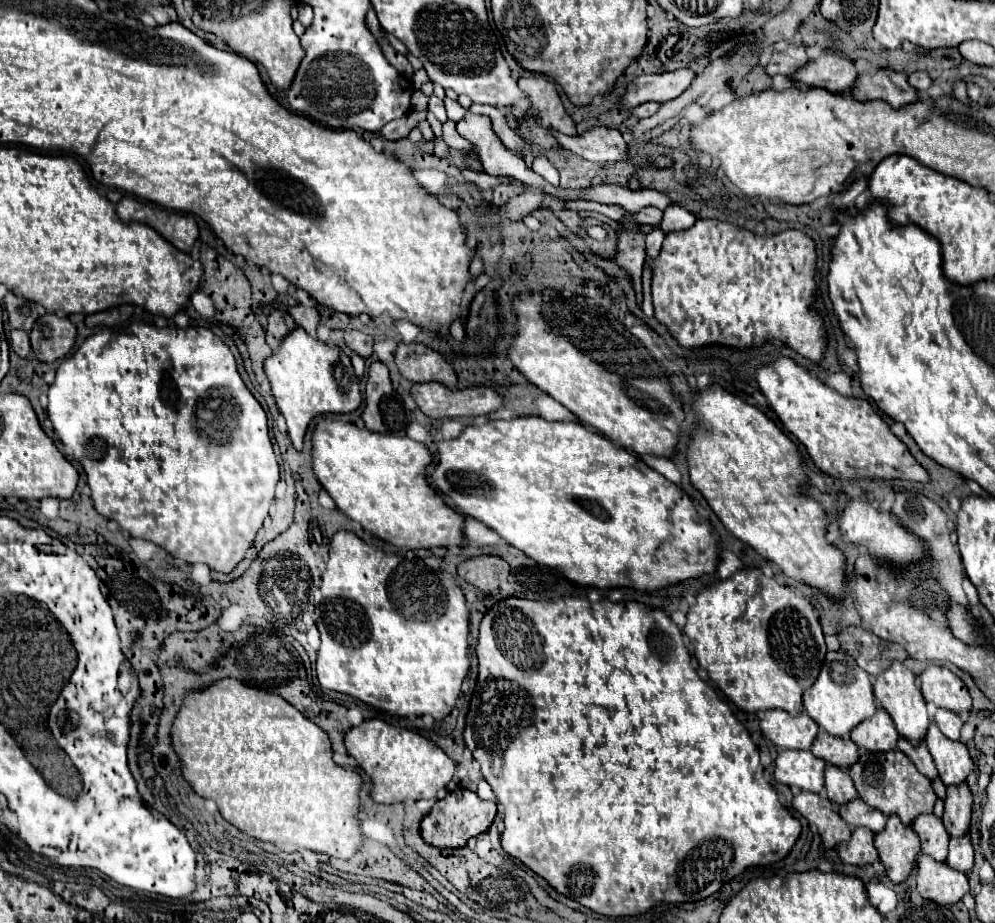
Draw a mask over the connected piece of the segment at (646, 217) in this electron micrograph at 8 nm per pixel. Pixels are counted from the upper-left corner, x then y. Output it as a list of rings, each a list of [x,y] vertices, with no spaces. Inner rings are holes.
[[[652,206],[643,208],[640,212],[634,214],[634,220],[639,224],[644,225],[658,225],[663,217],[663,211],[658,210]]]

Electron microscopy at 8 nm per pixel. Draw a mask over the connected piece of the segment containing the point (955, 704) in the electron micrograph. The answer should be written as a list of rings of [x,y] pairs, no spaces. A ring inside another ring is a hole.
[[[930,666],[920,674],[920,682],[926,702],[954,714],[968,714],[972,710],[972,700],[966,686],[948,668]]]

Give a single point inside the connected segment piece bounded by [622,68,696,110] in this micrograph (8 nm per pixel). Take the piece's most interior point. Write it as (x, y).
(664, 87)

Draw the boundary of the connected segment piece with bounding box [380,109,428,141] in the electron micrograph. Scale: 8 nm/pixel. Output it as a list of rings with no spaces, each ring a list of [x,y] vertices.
[[[427,109],[420,112],[411,111],[399,119],[390,121],[380,132],[382,136],[392,141],[405,138],[420,122],[426,120],[427,113]]]

